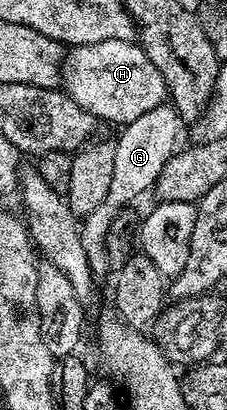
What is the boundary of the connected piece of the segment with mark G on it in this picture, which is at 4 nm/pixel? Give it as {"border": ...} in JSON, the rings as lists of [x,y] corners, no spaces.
{"border":[[[164,104],[141,114],[139,118],[126,125],[120,132],[120,138],[116,139],[114,173],[111,176],[110,189],[107,198],[100,203],[97,211],[89,212],[80,223],[81,245],[87,256],[90,272],[96,279],[110,275],[107,261],[107,232],[118,214],[125,207],[130,207],[143,192],[149,191],[156,185],[163,166],[168,162],[165,157],[165,148],[176,151],[178,141],[177,134],[181,127],[181,119],[172,105]]]}

